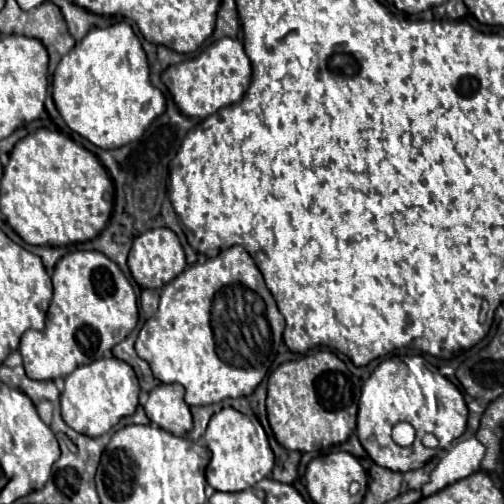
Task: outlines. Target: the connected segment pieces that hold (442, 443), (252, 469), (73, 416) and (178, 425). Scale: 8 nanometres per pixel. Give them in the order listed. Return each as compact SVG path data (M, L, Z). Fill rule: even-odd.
M391 356L383 360L363 384L359 398L356 435L361 440L361 446L375 464L389 468L393 472L407 472L421 468L439 450L443 450L453 440L457 440L467 428L467 404L459 388L451 384L445 376L441 376L423 358L413 356L411 360L413 360L411 366L407 360L399 356ZM401 420L409 422L417 432L415 442L407 448L397 446L391 440L389 428ZM423 434L435 434L439 440L439 448L425 448L421 444Z
M225 406L211 416L207 432L203 435L205 446L211 450L211 462L205 470L207 484L221 492L241 492L267 478L273 469L273 451L259 420Z
M115 357L101 358L79 366L65 378L65 390L61 392L61 416L67 426L87 436L101 436L113 428L123 416L131 416L139 404L139 382L129 364Z
M159 384L149 392L145 412L151 422L171 432L173 436L185 436L193 428L189 406L183 400L181 384Z

